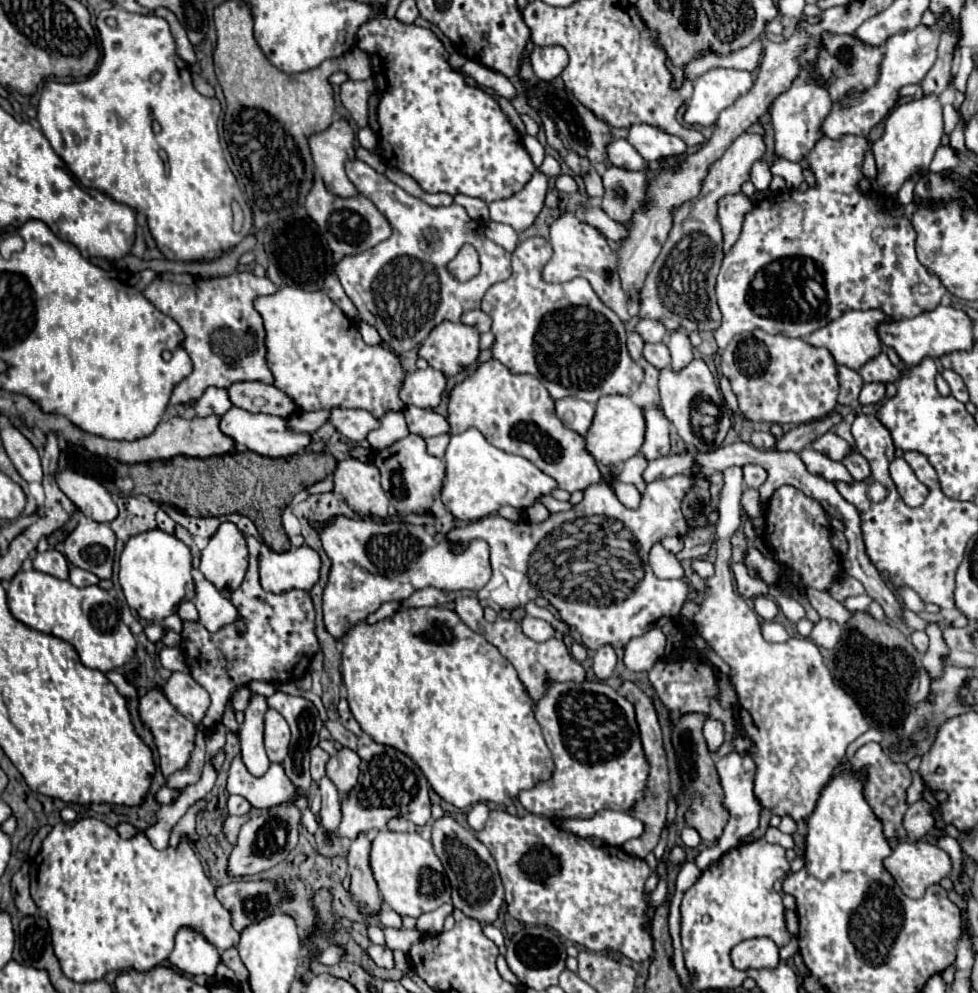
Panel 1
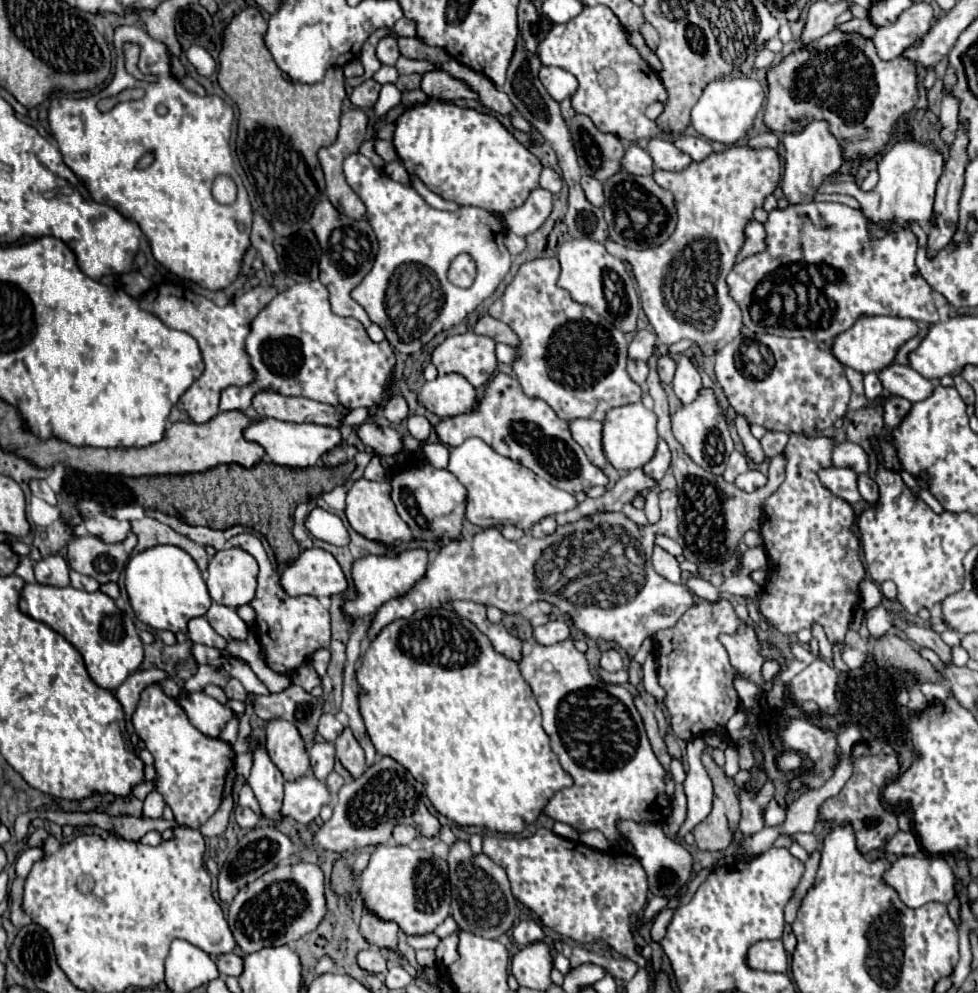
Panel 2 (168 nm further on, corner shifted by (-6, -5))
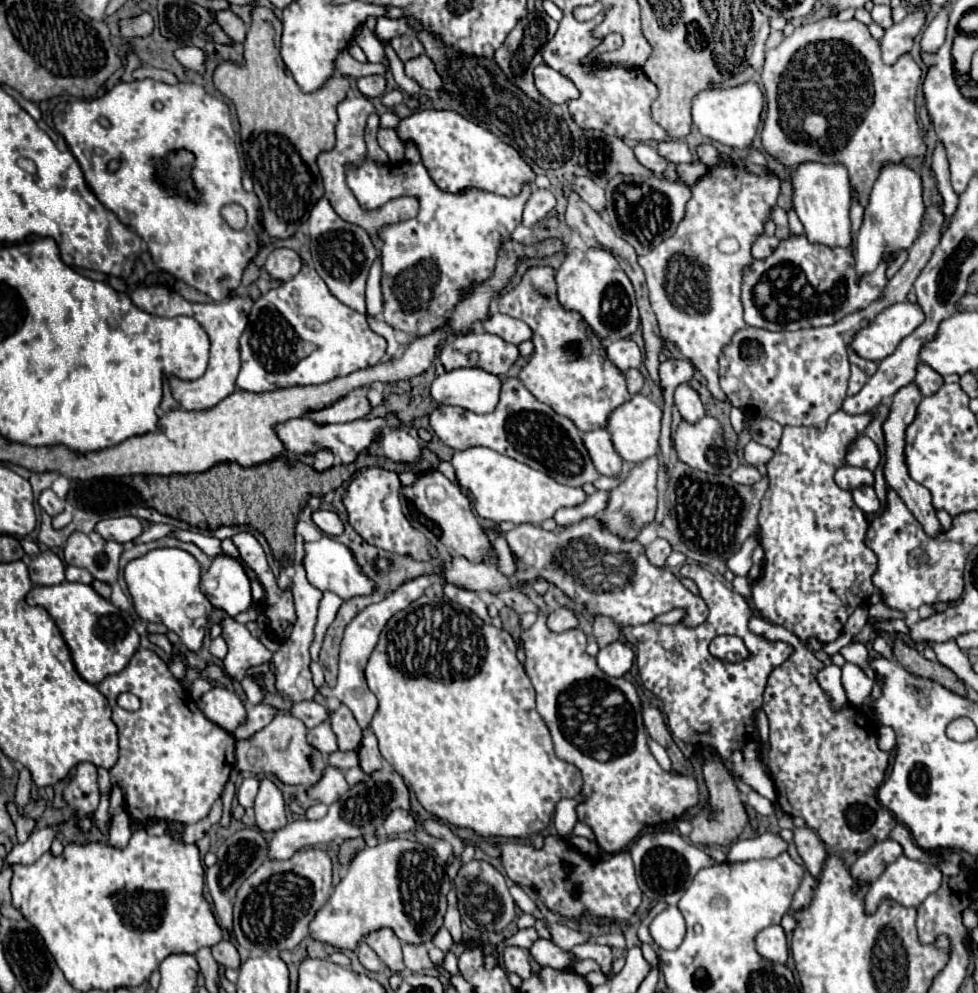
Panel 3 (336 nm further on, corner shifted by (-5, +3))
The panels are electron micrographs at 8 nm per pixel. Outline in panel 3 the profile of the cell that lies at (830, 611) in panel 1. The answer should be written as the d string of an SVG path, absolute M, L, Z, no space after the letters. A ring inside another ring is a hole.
M850 643L846 645L842 651L842 657L848 661L848 663L854 663L858 667L862 667L862 671L868 675L872 680L876 679L875 671L872 671L872 667L868 665L868 651L862 643Z

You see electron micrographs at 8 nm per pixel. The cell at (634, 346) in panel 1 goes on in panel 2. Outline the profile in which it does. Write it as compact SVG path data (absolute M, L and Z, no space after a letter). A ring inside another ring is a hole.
M629 359L629 363L627 363L627 371L629 371L629 375L631 375L631 379L633 379L635 383L639 383L641 387L645 387L645 379L647 379L647 373L649 373L647 361L643 361L643 363L635 363L633 359Z

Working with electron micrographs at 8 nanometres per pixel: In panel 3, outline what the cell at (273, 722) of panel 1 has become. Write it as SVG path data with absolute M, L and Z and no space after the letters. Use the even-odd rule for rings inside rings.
M276 715L270 725L260 729L256 735L244 741L236 741L236 769L248 771L252 775L272 775L284 785L302 785L312 787L322 777L322 771L326 769L324 757L308 745L306 741L306 725L292 717L292 715Z

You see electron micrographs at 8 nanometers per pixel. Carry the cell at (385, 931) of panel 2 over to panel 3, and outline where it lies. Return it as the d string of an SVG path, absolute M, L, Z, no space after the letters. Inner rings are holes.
M390 929L370 933L366 937L366 943L374 949L374 953L392 973L402 973L406 969L402 963L402 943Z

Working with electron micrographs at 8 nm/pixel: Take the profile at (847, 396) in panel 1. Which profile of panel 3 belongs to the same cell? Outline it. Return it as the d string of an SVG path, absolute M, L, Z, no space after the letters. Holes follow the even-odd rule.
M852 365L852 375L848 381L848 393L858 393L858 387L864 387L866 381L868 381L866 373L862 369L858 369L856 365Z

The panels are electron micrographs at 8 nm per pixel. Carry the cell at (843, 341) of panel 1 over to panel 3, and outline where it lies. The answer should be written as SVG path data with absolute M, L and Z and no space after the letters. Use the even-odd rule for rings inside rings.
M902 301L890 305L874 321L870 321L850 343L850 347L864 359L882 361L892 355L898 343L908 337L924 321L924 311L918 303Z

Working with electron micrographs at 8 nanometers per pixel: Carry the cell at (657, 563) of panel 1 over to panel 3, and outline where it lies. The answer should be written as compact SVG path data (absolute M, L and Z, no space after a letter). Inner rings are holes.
M660 537L646 547L646 557L648 557L648 561L650 561L652 565L656 565L656 567L664 567L666 557L668 557L670 553L672 553L670 543L668 543L666 539L660 539Z

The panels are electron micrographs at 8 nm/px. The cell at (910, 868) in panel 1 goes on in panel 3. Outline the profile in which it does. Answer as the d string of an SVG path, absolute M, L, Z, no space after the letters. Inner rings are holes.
M900 855L900 857L898 857L894 863L890 863L890 865L886 867L886 871L870 885L870 889L868 889L868 893L866 893L866 899L864 899L864 909L866 909L868 915L872 915L872 913L878 909L880 901L884 901L884 899L892 899L892 901L896 901L896 903L900 903L900 905L904 905L904 907L918 907L930 893L938 891L940 883L942 883L942 873L940 873L938 867L934 867L932 863L912 861L912 859L904 857L904 855Z

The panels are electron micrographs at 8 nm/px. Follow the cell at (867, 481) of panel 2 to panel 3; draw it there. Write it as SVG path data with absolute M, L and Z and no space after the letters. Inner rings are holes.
M860 487L852 491L854 503L864 511L864 513L878 513L880 511L880 501L874 493L872 487Z

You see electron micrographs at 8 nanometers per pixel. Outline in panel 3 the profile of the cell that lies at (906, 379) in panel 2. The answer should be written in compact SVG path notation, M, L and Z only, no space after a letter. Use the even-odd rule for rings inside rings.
M922 363L922 365L918 365L918 373L916 373L914 383L920 387L922 395L934 395L938 391L938 387L942 387L944 379L930 365Z

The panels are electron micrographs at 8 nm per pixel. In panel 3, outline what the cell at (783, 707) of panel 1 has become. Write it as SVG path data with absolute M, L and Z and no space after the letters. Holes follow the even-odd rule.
M732 635L714 637L712 643L710 643L710 653L716 659L728 661L728 663L738 663L738 661L744 661L748 657L748 651L746 651L742 639L740 637L732 637Z

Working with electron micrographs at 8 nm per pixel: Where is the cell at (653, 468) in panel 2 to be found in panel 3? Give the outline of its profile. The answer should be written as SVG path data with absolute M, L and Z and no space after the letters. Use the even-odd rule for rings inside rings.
M650 457L648 461L636 465L630 475L620 483L620 487L610 489L610 497L608 497L608 505L604 509L604 513L598 517L612 535L620 537L622 541L634 541L638 537L638 533L654 521L654 513L656 513L656 499L658 499L658 491L656 491L656 473L658 473L658 459Z

